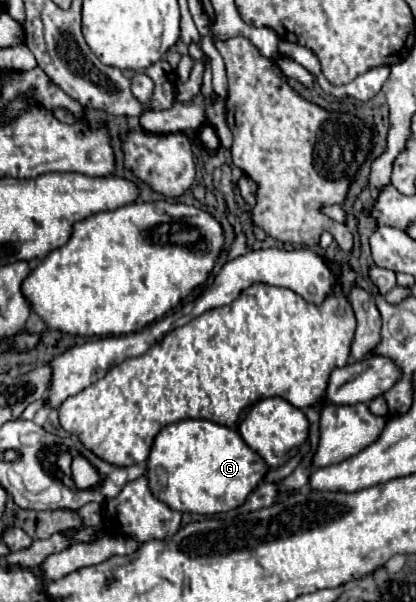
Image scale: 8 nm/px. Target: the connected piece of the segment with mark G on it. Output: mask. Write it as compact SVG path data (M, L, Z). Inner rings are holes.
M180 420L180 422L164 426L156 434L148 460L146 460L144 476L148 478L150 492L160 502L164 502L168 508L172 508L176 512L218 514L218 512L234 510L236 504L240 504L240 500L244 500L244 496L248 496L248 492L252 492L252 488L256 488L260 484L260 480L266 476L266 472L268 472L266 462L244 444L244 440L240 438L240 434L236 430L224 428L210 420ZM164 474L166 474L166 486L164 486L164 482L158 482L158 476L164 476Z

